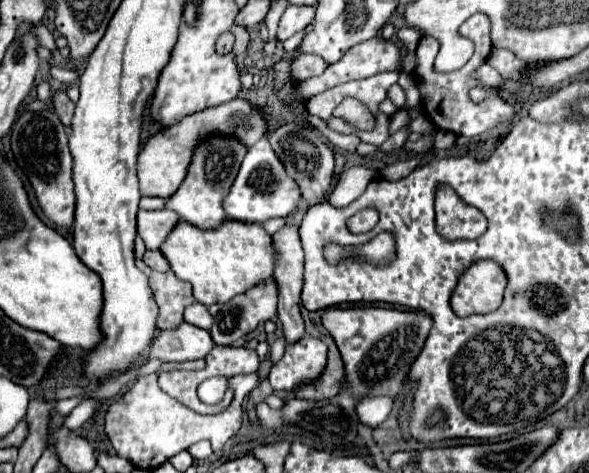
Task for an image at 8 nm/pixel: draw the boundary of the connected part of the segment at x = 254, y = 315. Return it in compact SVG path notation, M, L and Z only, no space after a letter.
M274 279L262 283L262 287L254 287L242 295L236 295L230 303L222 305L216 315L212 329L214 343L230 345L238 337L248 335L258 327L260 321L264 323L276 315L276 303L278 303L278 293Z

